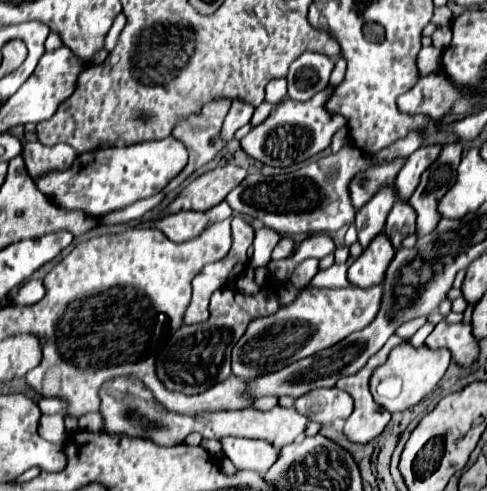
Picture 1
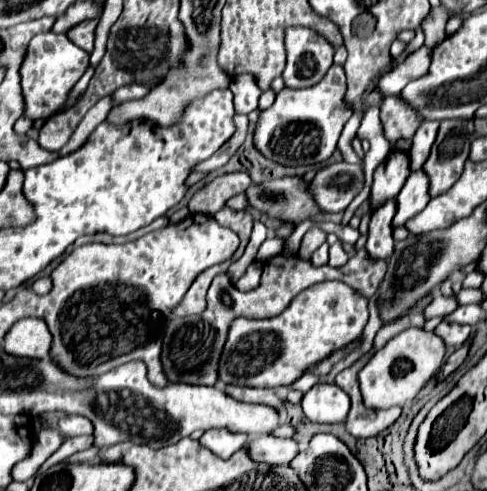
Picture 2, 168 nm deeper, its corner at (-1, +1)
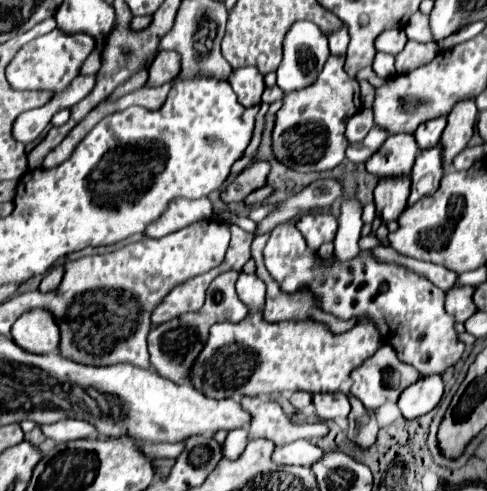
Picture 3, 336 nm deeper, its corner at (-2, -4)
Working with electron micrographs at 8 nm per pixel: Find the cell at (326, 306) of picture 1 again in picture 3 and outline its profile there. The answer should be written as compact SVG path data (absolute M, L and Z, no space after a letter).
M240 272L236 292L250 308L250 316L240 324L214 324L210 338L200 352L194 370L192 384L206 396L228 398L234 394L258 396L282 390L306 390L306 392L350 393L350 374L364 360L374 356L382 346L380 332L372 320L362 320L354 328L342 334L334 334L326 324L316 320L288 320L270 324L262 320L266 286L257 275Z

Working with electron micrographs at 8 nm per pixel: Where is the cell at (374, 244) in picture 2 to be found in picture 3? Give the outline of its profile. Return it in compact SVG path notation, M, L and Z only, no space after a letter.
M408 176L378 182L374 190L374 204L376 204L376 216L382 220L382 224L398 220L398 216L404 212L408 200L408 188L410 188Z

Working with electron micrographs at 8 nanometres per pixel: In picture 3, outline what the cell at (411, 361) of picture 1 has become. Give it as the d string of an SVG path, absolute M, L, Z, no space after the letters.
M382 344L378 348L378 352L368 358L360 368L356 368L352 372L352 388L350 392L368 408L368 410L376 410L386 402L396 402L398 396L402 394L404 388L408 388L410 384L414 384L420 378L420 372L416 372L416 368L412 368L410 364L404 364L398 360L396 350L390 344Z

